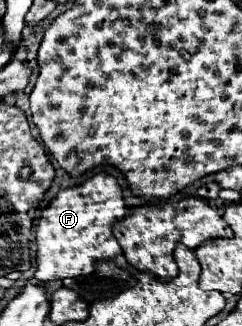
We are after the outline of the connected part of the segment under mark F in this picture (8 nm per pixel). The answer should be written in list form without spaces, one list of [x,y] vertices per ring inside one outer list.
[[[96,174],[82,186],[58,192],[52,204],[42,210],[42,218],[36,228],[38,254],[34,276],[42,282],[88,276],[96,270],[96,262],[114,260],[118,254],[122,254],[122,248],[112,236],[112,226],[126,218],[126,214],[128,208],[124,204],[122,190],[108,174]]]

